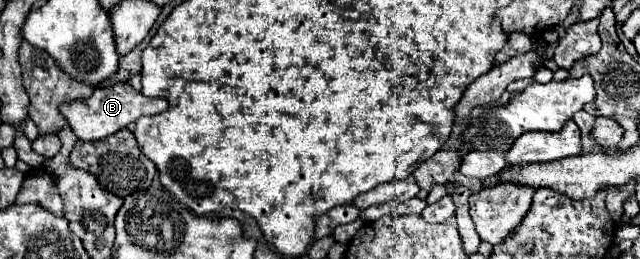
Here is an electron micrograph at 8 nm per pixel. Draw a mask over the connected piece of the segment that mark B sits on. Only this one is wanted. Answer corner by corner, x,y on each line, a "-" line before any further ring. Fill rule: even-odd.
129,81
115,83
111,87
99,87
93,91
87,101
73,101
67,105
61,105
61,113
67,119
71,131
81,141
97,141
113,135
115,131
127,127
131,121
137,121
141,115
157,115
167,109
167,99
161,97
145,97
141,91
133,89

